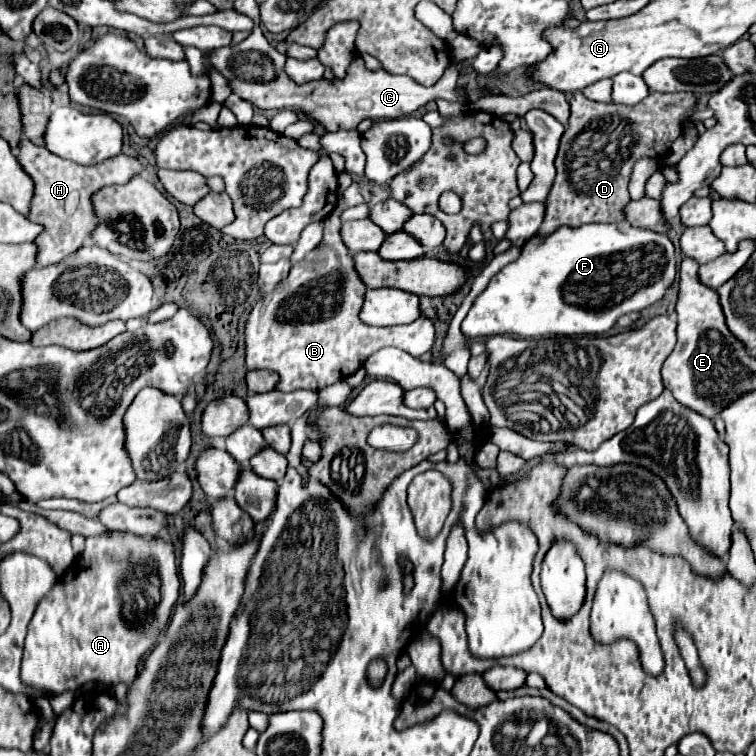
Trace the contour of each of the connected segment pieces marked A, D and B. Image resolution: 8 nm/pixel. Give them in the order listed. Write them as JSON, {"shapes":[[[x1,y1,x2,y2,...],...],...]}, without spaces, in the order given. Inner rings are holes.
{"shapes":[[[109,531,103,537,87,537,85,551,73,567,55,583,51,593,39,603,29,633,25,637,21,677,31,689,51,697,75,691,85,683,131,683,137,677,139,659,153,649,159,633,167,627,179,597,179,575,175,567,173,545,161,537,139,537,125,531]],[[573,93,569,125,555,159,557,177,547,197,547,213,539,235,547,235,561,225,579,227,585,223,623,221,633,163,641,157,663,159,671,141,683,131,683,115,695,109,695,103,697,97,693,93,651,93,637,105,597,103,583,97,583,93]],[[351,183,343,191,343,201,325,217,323,241,311,259,295,263,291,273,249,311,245,323,247,369,275,371,279,375,279,391,283,393,297,389,319,391,355,373,371,353,387,345,399,347,413,357,421,357,433,345,433,323,423,315,411,325,397,327,371,327,357,317,367,287,353,269,351,253,341,241,339,213,361,203,359,183]]]}

